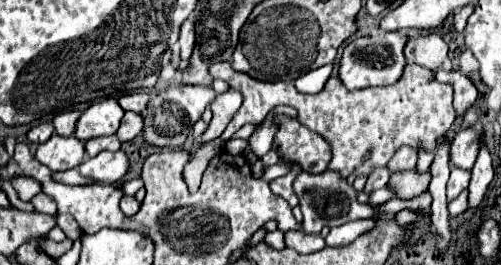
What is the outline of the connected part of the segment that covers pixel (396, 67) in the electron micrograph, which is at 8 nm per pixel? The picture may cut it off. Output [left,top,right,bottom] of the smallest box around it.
[340,33,408,89]

